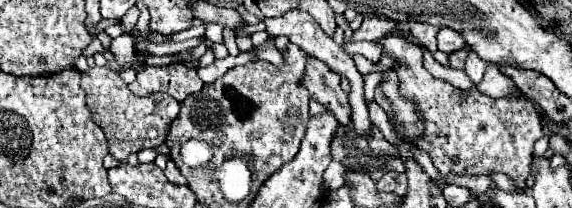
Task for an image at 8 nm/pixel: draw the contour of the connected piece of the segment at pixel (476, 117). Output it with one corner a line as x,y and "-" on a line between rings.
387,35
381,39
385,51
389,51
397,61
397,75
401,77
401,89
417,101
421,117
425,117
425,151
429,153
433,165
439,173
455,175
493,175
505,173
513,179
515,187
525,191
525,181
531,173
533,143
543,135
539,113
523,95
493,99
481,93
475,85
469,89
453,87
443,79
435,79
423,67
421,47
401,35

